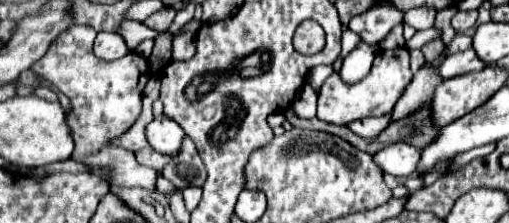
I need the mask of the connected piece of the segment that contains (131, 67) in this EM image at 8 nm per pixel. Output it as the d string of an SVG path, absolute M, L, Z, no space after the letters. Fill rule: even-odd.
M69 26L51 42L51 48L31 66L31 70L55 84L71 100L67 124L75 140L75 160L89 164L91 174L99 178L105 174L103 168L111 168L113 186L140 186L155 190L155 172L139 166L133 152L121 146L111 146L111 140L127 132L141 114L143 88L151 78L149 62L137 52L129 52L121 60L113 62L99 60L93 54L93 40L95 30L91 30L91 26Z

